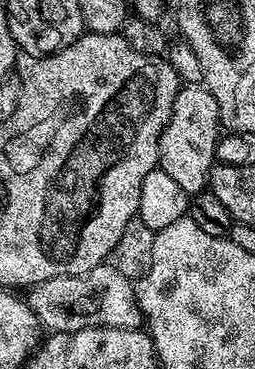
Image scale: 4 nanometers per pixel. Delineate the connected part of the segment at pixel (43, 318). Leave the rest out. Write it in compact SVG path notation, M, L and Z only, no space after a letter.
M109 262L101 263L96 269L92 269L83 275L69 275L68 277L56 277L35 287L29 288L28 302L32 313L36 313L39 324L47 332L69 331L71 333L89 327L111 327L112 329L139 330L143 326L142 309L138 305L136 287L131 280L124 277L124 273L116 273Z

